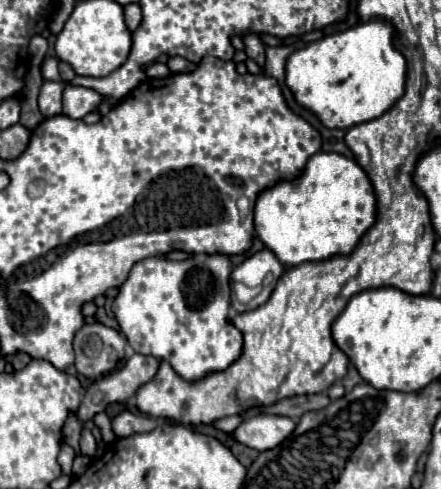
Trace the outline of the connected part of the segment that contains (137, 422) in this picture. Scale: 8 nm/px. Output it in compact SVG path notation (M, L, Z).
M123 411L119 413L113 421L111 421L111 429L117 437L129 437L135 433L147 433L153 431L157 427L153 417L143 417L143 415L135 415L131 411Z

